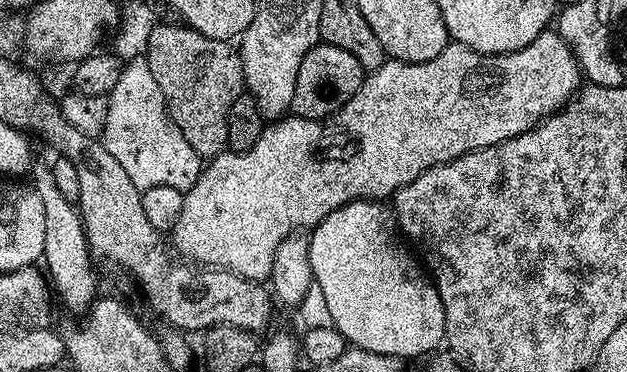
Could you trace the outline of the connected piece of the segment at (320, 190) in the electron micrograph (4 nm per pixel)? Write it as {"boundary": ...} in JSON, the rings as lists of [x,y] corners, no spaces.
{"boundary":[[[552,28],[543,30],[541,34],[534,36],[534,40],[530,40],[530,44],[526,44],[526,48],[518,48],[514,52],[506,52],[505,54],[483,54],[474,48],[462,45],[461,42],[449,41],[448,46],[442,48],[442,52],[438,52],[438,56],[434,56],[434,60],[426,60],[425,62],[386,60],[378,69],[371,71],[365,77],[360,86],[360,91],[342,109],[335,110],[328,117],[298,118],[285,116],[265,125],[262,136],[258,136],[258,144],[254,144],[254,148],[250,148],[241,154],[221,152],[211,159],[201,169],[198,180],[184,194],[182,212],[178,212],[178,220],[173,224],[170,231],[173,242],[171,242],[171,245],[181,259],[193,264],[199,264],[204,268],[229,270],[238,276],[249,278],[251,282],[264,282],[271,279],[274,252],[278,252],[278,244],[282,244],[282,240],[286,240],[286,236],[316,227],[327,214],[342,208],[348,202],[391,199],[396,191],[401,190],[406,184],[410,184],[410,180],[422,176],[422,172],[426,172],[432,166],[440,166],[444,162],[460,158],[464,154],[469,154],[475,150],[485,150],[491,146],[502,144],[514,136],[522,136],[522,132],[533,130],[538,123],[549,118],[551,114],[563,110],[564,105],[576,93],[581,82],[580,66],[572,55],[572,50],[564,42],[563,36]]]}

